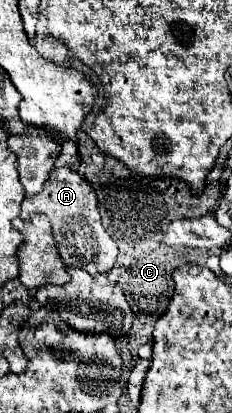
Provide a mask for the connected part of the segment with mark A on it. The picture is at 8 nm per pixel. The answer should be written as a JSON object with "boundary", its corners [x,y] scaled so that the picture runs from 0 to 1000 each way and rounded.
{"boundary":[[[306,407],[220,412],[185,460],[142,479],[108,479],[91,494],[99,533],[142,528],[151,518],[194,518],[211,528],[228,547],[228,576],[263,610],[263,630],[289,649],[349,649],[384,659],[392,668],[453,663],[487,649],[496,625],[513,615],[504,591],[487,586],[487,576],[453,562],[435,542],[401,455],[332,416],[315,416]]]}

